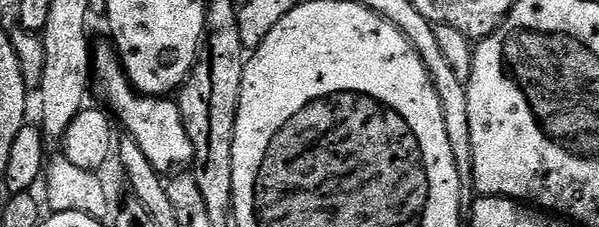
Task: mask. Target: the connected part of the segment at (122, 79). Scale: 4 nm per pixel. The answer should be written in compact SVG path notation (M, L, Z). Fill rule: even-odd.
M105 42L95 53L94 84L100 87L101 94L108 99L107 107L119 127L121 124L123 131L132 136L138 146L142 146L146 158L150 158L152 165L162 174L175 173L193 163L194 146L190 142L190 134L186 134L179 103L172 98L140 95L128 83L128 75L124 73L124 66L111 43Z

